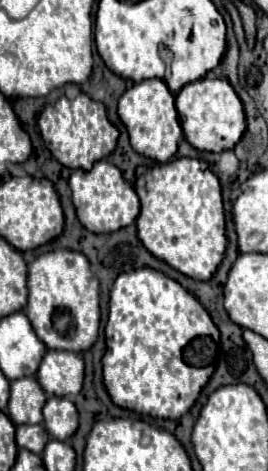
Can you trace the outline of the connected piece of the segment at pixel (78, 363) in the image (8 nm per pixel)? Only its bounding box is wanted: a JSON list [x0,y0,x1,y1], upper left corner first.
[37,350,85,396]

